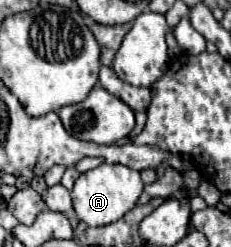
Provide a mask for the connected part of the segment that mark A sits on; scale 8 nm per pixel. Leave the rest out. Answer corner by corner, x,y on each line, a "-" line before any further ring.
101,164
85,174
81,174
73,186
73,208
79,220
89,226
107,226
123,218
139,200
143,192
143,180
137,170
131,170
123,164

